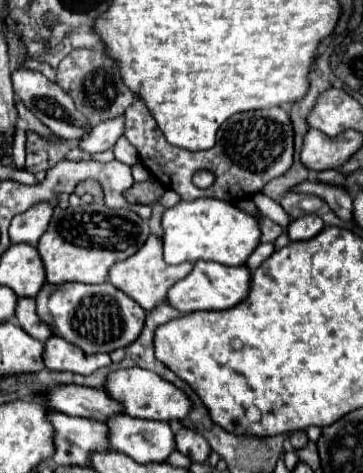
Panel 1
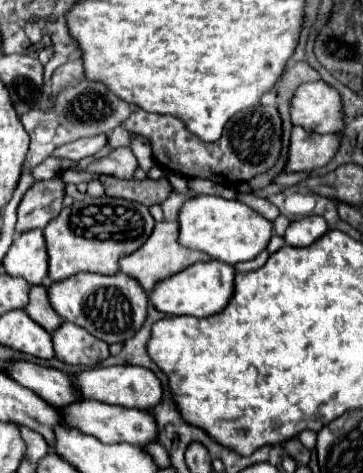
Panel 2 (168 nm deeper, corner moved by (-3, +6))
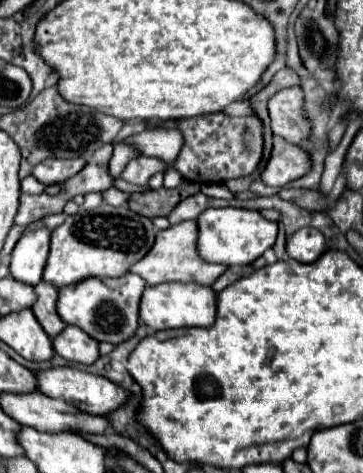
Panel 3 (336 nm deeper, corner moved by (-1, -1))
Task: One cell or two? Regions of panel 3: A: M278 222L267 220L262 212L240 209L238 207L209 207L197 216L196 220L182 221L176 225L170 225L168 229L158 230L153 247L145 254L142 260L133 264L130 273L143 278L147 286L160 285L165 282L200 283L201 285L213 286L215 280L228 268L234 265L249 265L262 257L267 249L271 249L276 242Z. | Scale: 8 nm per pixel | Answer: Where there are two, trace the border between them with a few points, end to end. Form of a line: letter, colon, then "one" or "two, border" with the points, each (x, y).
A: two, border (196, 220), (197, 233), (195, 245), (198, 254), (204, 260), (223, 264), (227, 268)

